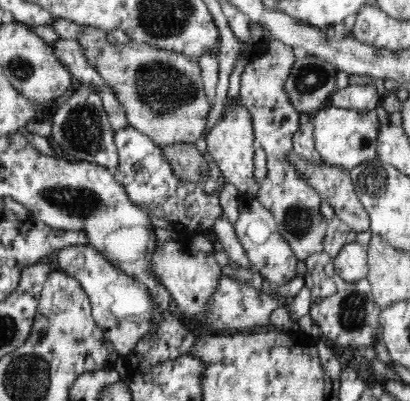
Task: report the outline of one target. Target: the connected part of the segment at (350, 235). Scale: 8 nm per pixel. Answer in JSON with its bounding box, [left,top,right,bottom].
[321,200,357,258]

